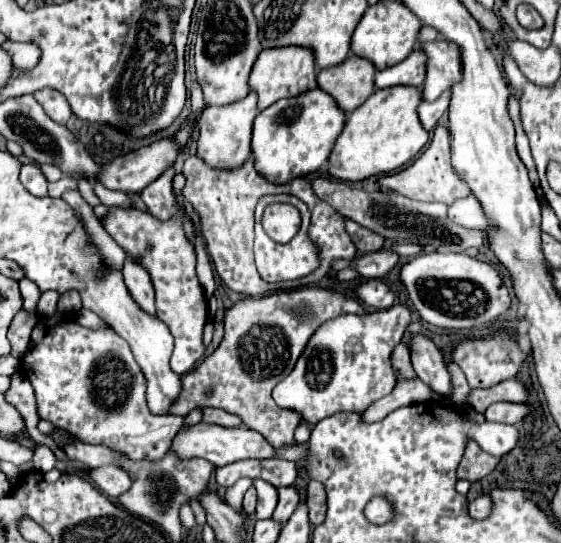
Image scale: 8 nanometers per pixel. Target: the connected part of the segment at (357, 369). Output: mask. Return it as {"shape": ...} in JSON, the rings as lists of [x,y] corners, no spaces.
{"shape":[[[404,305],[368,315],[348,313],[326,321],[308,341],[294,371],[274,387],[274,401],[284,409],[298,411],[310,425],[338,411],[368,409],[372,401],[388,395],[396,385],[390,355],[410,323],[412,315]]]}

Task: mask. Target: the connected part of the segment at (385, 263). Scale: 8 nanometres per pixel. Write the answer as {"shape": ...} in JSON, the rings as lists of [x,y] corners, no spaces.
{"shape":[[[380,249],[374,253],[360,255],[354,261],[336,261],[336,265],[332,269],[340,271],[344,267],[356,267],[364,279],[382,279],[398,265],[398,259],[400,259],[398,253],[394,253],[390,249]]]}

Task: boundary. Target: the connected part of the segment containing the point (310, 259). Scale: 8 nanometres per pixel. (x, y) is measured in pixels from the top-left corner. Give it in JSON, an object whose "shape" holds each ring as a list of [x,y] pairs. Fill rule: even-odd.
{"shape":[[[284,194],[282,195],[264,195],[258,205],[256,205],[256,241],[254,241],[254,255],[256,255],[256,267],[258,267],[258,273],[264,281],[268,283],[276,283],[280,281],[288,281],[288,279],[300,279],[300,277],[306,277],[310,275],[312,271],[316,271],[320,267],[320,247],[310,239],[308,235],[308,225],[310,225],[310,211],[306,207],[304,201],[300,201],[298,197],[294,195]],[[270,203],[290,203],[290,205],[296,205],[300,209],[300,215],[302,215],[302,227],[298,231],[298,235],[294,237],[294,241],[286,243],[286,245],[276,245],[274,241],[268,241],[268,235],[264,233],[262,225],[260,225],[260,219],[262,219],[262,211],[266,205]]]}

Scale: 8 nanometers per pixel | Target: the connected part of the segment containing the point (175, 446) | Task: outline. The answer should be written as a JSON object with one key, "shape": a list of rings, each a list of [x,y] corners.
{"shape":[[[198,423],[194,427],[184,427],[178,431],[178,435],[172,441],[170,447],[180,459],[188,457],[202,457],[214,463],[216,467],[236,463],[242,459],[272,459],[276,457],[274,447],[266,441],[262,433],[256,433],[248,427],[222,427],[222,425],[208,425],[208,423]]]}

